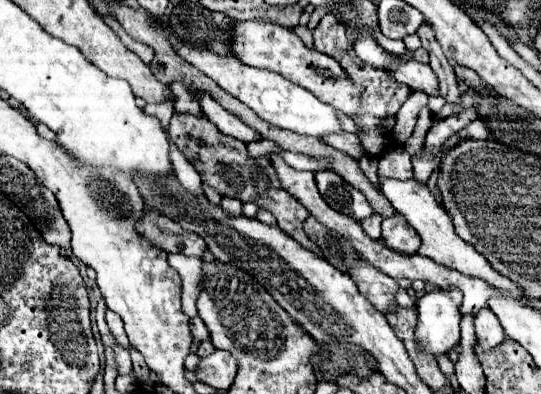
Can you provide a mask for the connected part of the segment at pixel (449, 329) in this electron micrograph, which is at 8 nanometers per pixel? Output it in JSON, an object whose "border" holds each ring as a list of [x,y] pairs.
{"border":[[[437,288],[417,300],[417,342],[425,352],[439,356],[459,344],[461,300],[459,288]]]}

